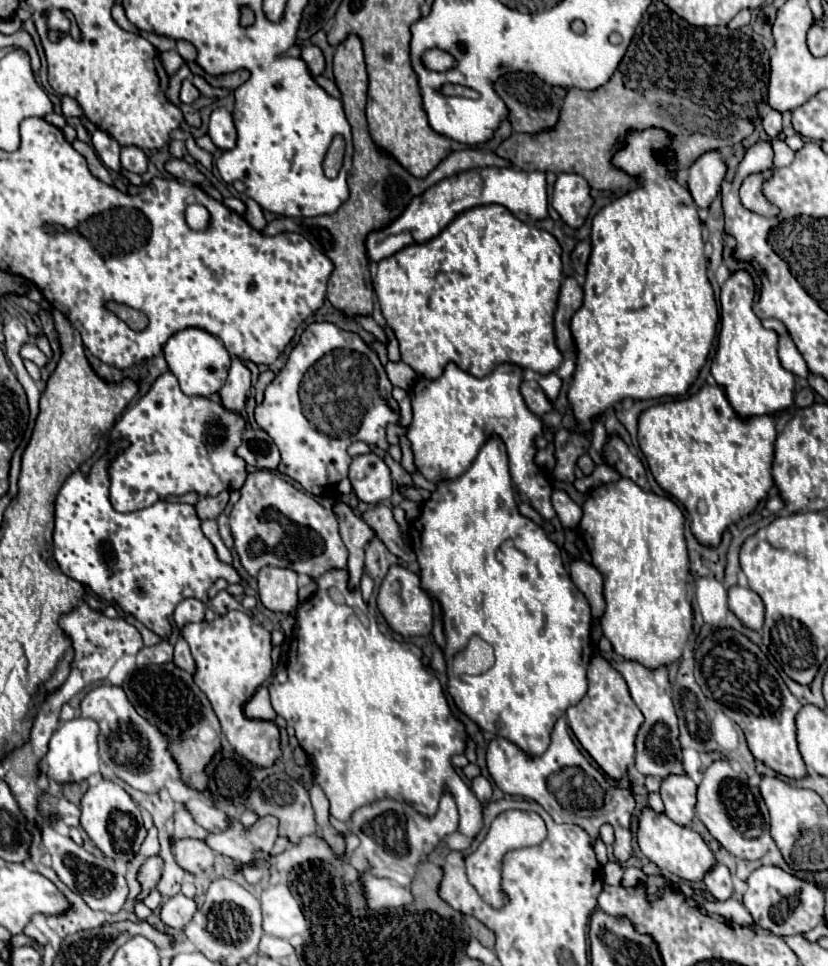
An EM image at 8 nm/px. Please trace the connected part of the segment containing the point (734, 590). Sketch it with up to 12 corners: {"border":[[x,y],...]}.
{"border":[[744,587],[728,589],[730,611],[750,629],[764,625],[764,603]]}

